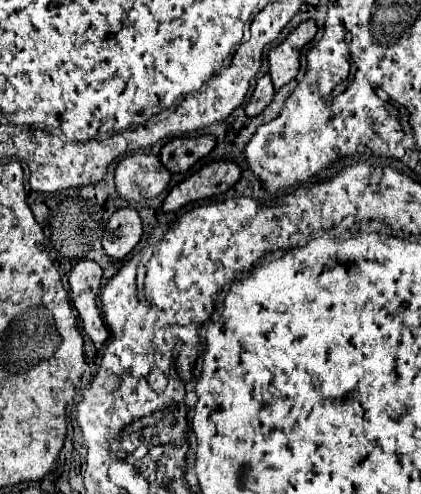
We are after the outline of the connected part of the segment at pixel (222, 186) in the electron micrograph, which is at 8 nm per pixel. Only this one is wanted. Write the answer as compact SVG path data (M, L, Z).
M217 160L201 168L195 176L177 184L165 198L163 210L173 212L187 202L227 192L241 176L241 168L233 160Z

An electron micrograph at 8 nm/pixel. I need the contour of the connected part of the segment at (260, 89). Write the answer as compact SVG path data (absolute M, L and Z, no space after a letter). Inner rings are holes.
M265 74L265 76L261 76L261 78L257 80L257 86L255 86L255 90L253 90L253 96L251 96L249 104L245 106L245 114L247 114L247 116L257 116L257 114L261 114L261 112L271 104L273 96L275 96L275 88L273 88L273 84L271 84L271 76Z

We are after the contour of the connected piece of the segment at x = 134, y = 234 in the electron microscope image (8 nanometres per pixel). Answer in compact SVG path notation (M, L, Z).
M125 206L113 212L103 234L103 248L109 258L125 258L141 240L143 228L139 212L133 206Z

